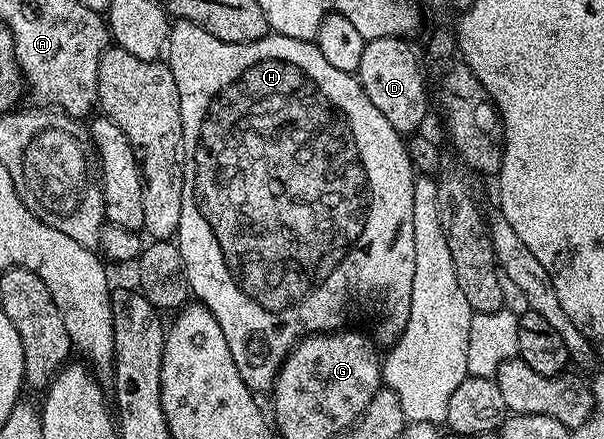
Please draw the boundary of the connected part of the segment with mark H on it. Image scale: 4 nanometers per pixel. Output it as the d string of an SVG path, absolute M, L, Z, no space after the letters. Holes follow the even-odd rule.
M180 19L172 22L169 27L167 36L167 46L165 48L165 62L171 68L173 73L173 81L177 81L177 93L181 97L181 125L183 126L183 176L185 177L185 185L183 186L183 196L181 197L181 225L179 226L179 234L177 242L181 249L181 257L183 264L187 270L187 286L190 294L194 296L198 302L205 304L209 309L209 313L213 313L213 317L217 317L217 325L221 325L221 333L225 333L225 341L229 345L229 353L233 353L233 361L237 365L237 373L241 373L241 381L245 381L245 385L252 393L270 392L275 385L275 378L279 372L279 367L287 357L287 352L299 342L300 339L316 333L326 333L344 326L343 323L349 317L349 312L355 305L355 289L353 289L353 281L357 281L357 277L371 289L373 295L387 295L389 303L411 303L411 292L413 291L413 279L411 278L411 265L413 262L413 248L411 246L411 188L417 178L416 168L411 161L411 152L408 144L405 142L404 136L400 135L397 129L393 129L393 125L389 125L389 121L385 117L385 113L380 113L373 106L373 101L369 101L369 97L365 97L365 89L359 84L358 78L349 73L341 73L341 69L337 69L333 65L329 65L329 61L325 61L325 57L321 57L319 48L314 42L305 40L294 40L293 37L285 37L268 33L265 37L267 43L262 43L260 39L252 43L226 43L217 37L213 37L205 29L201 29L197 25L193 25L188 19ZM339 259L339 311L299 311L301 307L295 309L283 309L289 307L293 301L299 301L299 297L305 293L305 289L309 287L309 283L313 283L315 279L323 277ZM271 283L285 283L283 287L275 287L275 291L271 291Z

